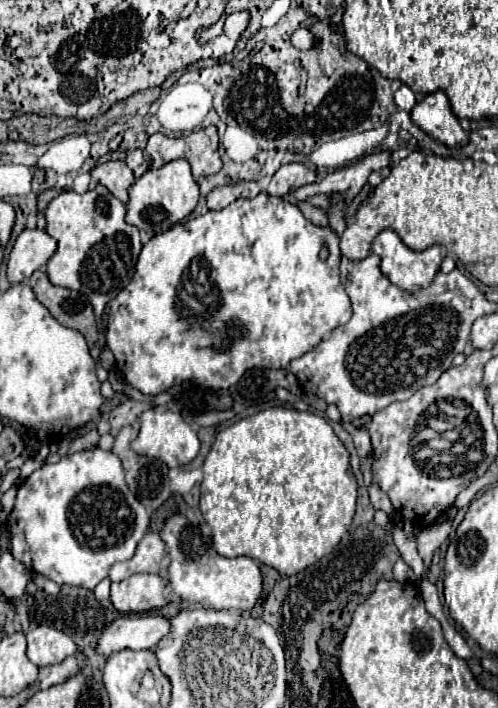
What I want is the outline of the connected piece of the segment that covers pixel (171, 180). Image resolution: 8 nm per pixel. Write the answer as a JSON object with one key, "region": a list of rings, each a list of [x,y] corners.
{"region":[[[175,159],[163,165],[161,169],[149,169],[139,177],[133,187],[129,187],[129,203],[125,221],[147,233],[165,233],[177,221],[187,217],[199,201],[199,187],[191,175],[189,163],[185,159]]]}

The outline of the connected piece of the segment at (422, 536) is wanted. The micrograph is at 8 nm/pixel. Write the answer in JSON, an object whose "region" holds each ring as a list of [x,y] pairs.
{"region":[[[447,519],[443,525],[435,525],[435,527],[427,527],[417,535],[417,551],[425,563],[425,567],[429,569],[431,559],[435,555],[435,551],[439,549],[439,545],[449,537],[449,531],[452,529],[453,520]]]}

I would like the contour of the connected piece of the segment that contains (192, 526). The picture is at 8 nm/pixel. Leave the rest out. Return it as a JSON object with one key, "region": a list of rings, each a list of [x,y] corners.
{"region":[[[175,513],[161,533],[167,543],[171,563],[169,563],[169,585],[171,589],[191,603],[199,603],[209,609],[241,609],[251,611],[261,597],[263,579],[259,565],[251,557],[221,557],[215,553],[211,539],[203,535],[199,523],[191,523],[181,513]]]}

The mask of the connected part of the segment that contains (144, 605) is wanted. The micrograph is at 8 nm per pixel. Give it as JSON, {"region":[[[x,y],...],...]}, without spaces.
{"region":[[[137,573],[119,583],[111,583],[109,599],[119,613],[147,613],[171,601],[165,595],[165,581],[161,575],[151,573]]]}

